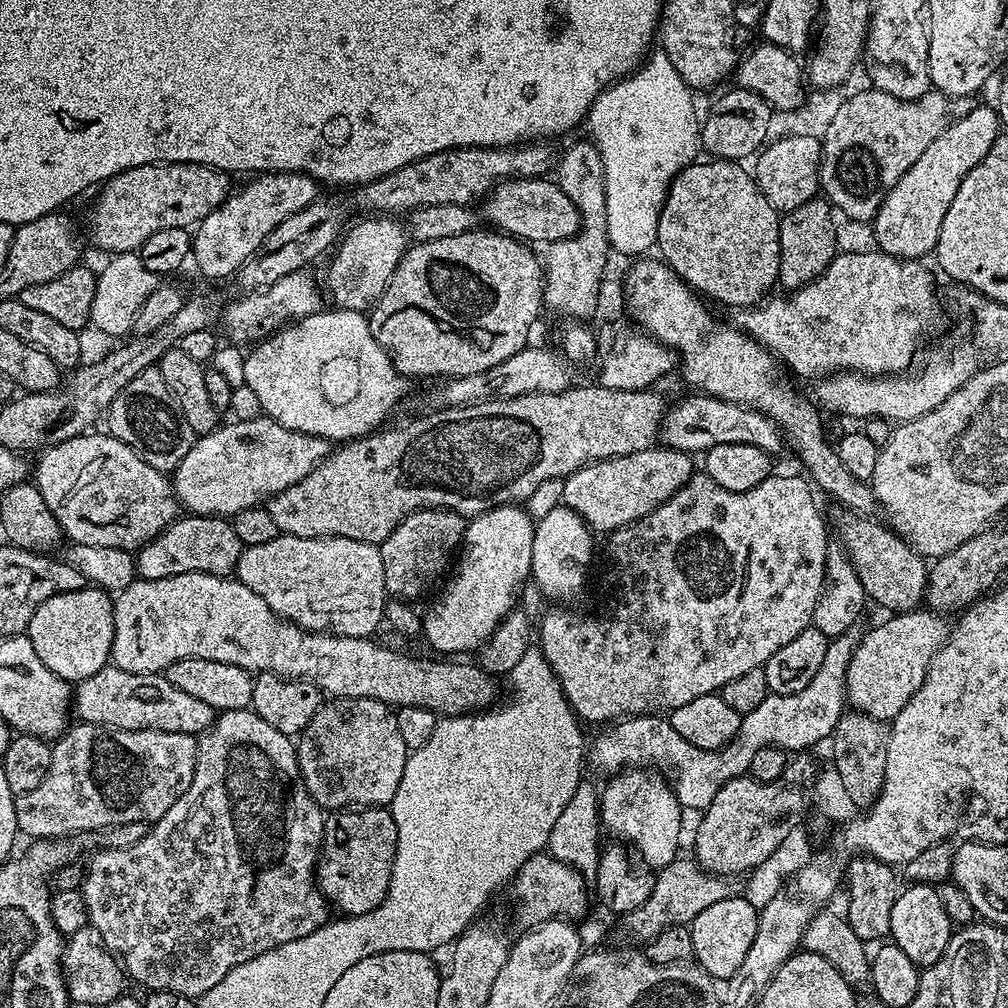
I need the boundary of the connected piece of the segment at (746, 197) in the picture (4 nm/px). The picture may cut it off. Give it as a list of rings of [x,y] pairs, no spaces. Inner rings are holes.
[[[719,158],[705,161],[705,164],[697,162],[686,166],[673,178],[658,218],[655,247],[660,248],[659,255],[664,263],[691,284],[701,297],[747,310],[761,303],[777,287],[782,216],[774,206],[770,206],[770,202],[766,202],[756,184],[755,175],[749,169],[747,172],[743,163]]]

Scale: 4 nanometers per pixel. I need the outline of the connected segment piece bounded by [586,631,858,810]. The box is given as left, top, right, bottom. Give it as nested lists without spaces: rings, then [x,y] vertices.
[[[855,631],[835,637],[826,650],[826,658],[822,661],[822,670],[814,674],[807,684],[806,690],[798,690],[798,694],[777,696],[769,694],[752,712],[741,715],[738,734],[725,748],[718,750],[702,750],[698,746],[690,746],[678,730],[674,730],[671,719],[660,714],[629,716],[613,723],[596,741],[591,741],[586,752],[586,760],[596,772],[615,774],[629,766],[651,766],[656,770],[669,768],[672,771],[670,783],[676,791],[680,807],[685,810],[697,808],[703,810],[714,802],[714,794],[726,786],[736,776],[748,772],[754,754],[765,746],[778,746],[792,754],[800,754],[804,748],[812,748],[831,737],[838,726],[841,716],[846,711],[846,670],[850,666],[850,658],[854,654],[858,636]]]

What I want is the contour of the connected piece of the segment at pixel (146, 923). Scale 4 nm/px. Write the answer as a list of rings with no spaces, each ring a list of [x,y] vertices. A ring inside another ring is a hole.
[[[251,707],[230,710],[229,712],[221,711],[217,715],[215,722],[205,732],[200,733],[196,741],[196,769],[186,794],[182,794],[182,798],[178,798],[178,802],[174,802],[174,806],[170,806],[170,810],[166,810],[166,814],[162,814],[162,818],[149,827],[146,838],[142,838],[142,842],[134,842],[134,846],[129,848],[104,846],[91,853],[91,856],[93,855],[92,861],[88,864],[88,873],[84,876],[84,885],[79,885],[78,888],[78,891],[84,896],[84,905],[88,911],[88,924],[98,932],[104,947],[119,959],[127,979],[131,983],[133,980],[134,983],[141,984],[144,990],[148,992],[173,992],[174,994],[182,994],[183,996],[191,996],[193,998],[205,996],[207,992],[214,990],[214,986],[218,986],[218,982],[222,982],[222,978],[226,978],[226,974],[230,974],[230,970],[234,970],[234,966],[242,966],[242,962],[250,962],[250,958],[258,958],[258,954],[266,954],[266,950],[274,950],[286,942],[294,942],[298,938],[306,938],[306,934],[314,934],[314,930],[318,930],[323,924],[328,923],[330,919],[330,905],[320,892],[318,885],[316,885],[316,862],[320,859],[320,843],[324,837],[325,819],[325,809],[314,802],[314,798],[306,790],[306,786],[300,777],[300,767],[296,761],[296,744],[286,734],[274,730],[274,726],[270,726],[270,722],[262,722],[262,718],[258,718],[258,714],[253,712]]]

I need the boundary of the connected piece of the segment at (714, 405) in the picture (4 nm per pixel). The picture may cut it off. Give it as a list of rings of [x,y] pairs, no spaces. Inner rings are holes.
[[[688,395],[692,396],[678,401],[676,408],[669,407],[665,411],[664,423],[660,425],[659,439],[667,447],[689,454],[703,454],[714,446],[730,446],[734,442],[758,446],[769,454],[776,454],[780,444],[782,448],[780,429],[757,408],[747,408],[741,404],[726,402],[717,396]]]

